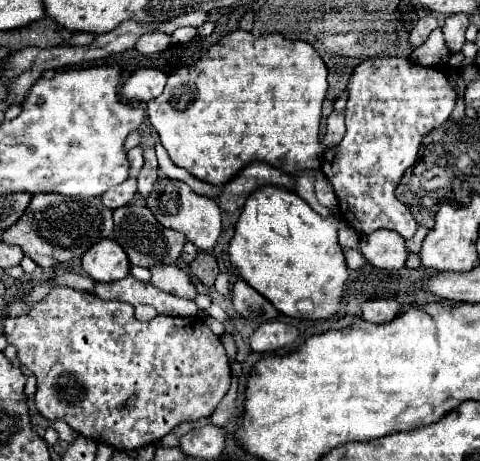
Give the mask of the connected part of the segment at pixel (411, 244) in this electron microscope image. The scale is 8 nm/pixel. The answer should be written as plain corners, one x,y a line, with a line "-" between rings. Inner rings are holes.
418,227
418,231
410,239
406,239
406,247
408,247
410,253
420,253
420,247
422,247
422,241
424,241
426,233
428,233
426,227

